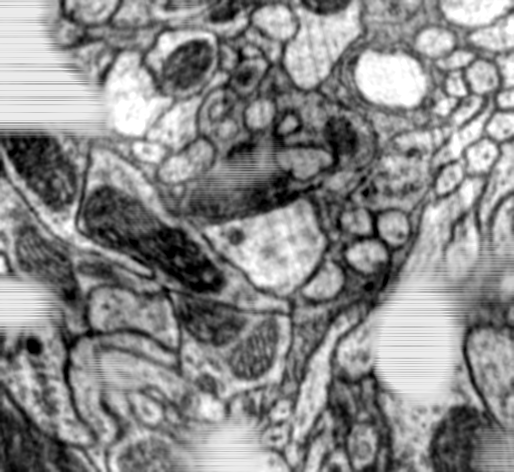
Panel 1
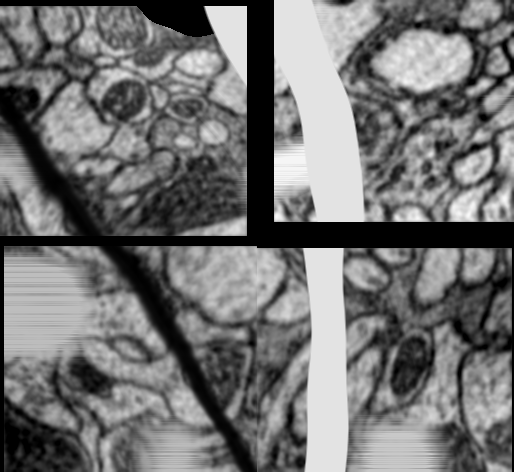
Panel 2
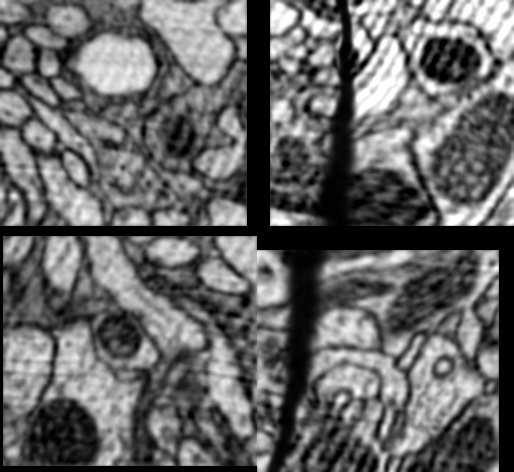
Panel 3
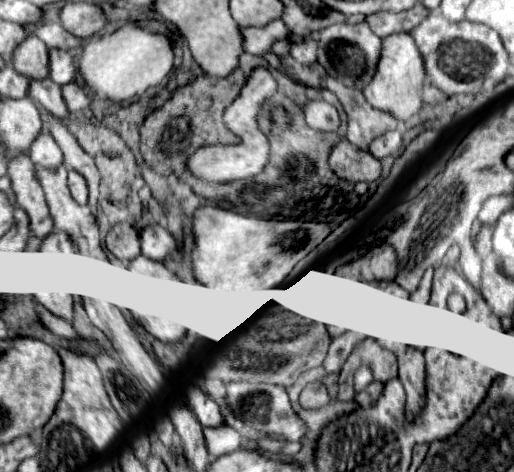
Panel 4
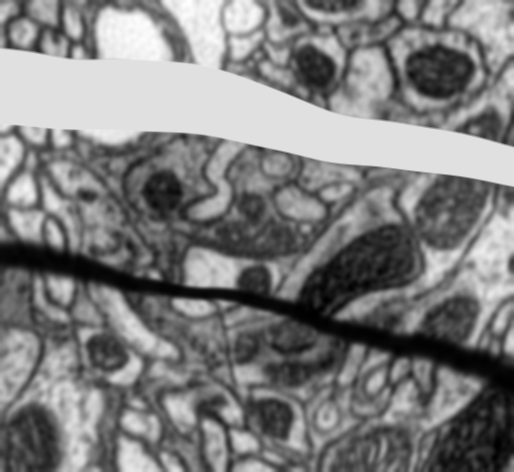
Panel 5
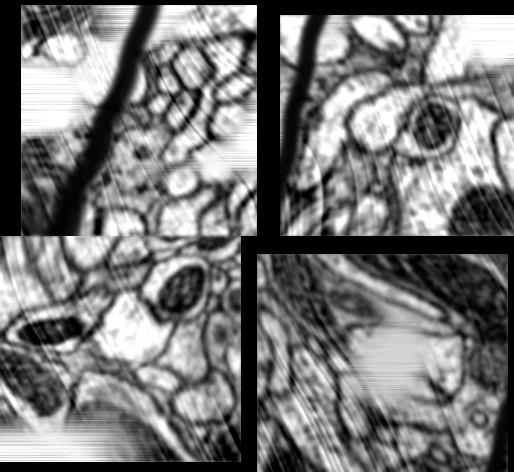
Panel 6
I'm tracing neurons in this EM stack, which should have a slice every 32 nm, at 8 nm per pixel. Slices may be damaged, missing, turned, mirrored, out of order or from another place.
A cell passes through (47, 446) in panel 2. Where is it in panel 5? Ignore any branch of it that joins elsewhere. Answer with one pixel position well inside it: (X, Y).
(486, 457)

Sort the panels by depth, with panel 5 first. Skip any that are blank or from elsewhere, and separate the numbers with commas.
5, 4, 3, 1, 6, 2

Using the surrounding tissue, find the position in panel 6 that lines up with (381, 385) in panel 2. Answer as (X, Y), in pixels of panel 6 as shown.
(404, 132)

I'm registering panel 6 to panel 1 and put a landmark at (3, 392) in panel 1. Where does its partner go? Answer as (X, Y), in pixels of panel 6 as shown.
(280, 427)

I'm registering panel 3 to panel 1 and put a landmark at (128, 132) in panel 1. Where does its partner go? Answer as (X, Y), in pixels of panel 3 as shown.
(371, 114)

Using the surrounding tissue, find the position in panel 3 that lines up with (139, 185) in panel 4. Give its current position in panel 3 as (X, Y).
(148, 176)

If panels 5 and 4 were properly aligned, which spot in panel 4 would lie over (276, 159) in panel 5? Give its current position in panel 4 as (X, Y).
(318, 110)

